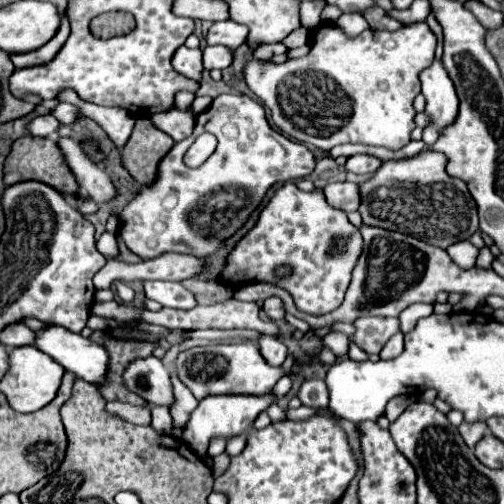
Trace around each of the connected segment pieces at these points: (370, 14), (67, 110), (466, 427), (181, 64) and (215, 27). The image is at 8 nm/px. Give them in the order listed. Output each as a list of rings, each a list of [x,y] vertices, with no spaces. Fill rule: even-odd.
[[[375,7],[371,11],[365,11],[363,17],[367,19],[371,29],[387,29],[387,31],[395,31],[401,27],[401,23],[397,19],[393,19],[387,11],[383,11],[381,7]]]
[[[59,103],[59,105],[51,111],[51,115],[57,117],[57,121],[63,123],[63,125],[73,123],[75,117],[77,117],[77,113],[79,113],[79,111],[77,111],[73,105],[69,105],[69,103]]]
[[[461,423],[459,425],[459,433],[465,439],[469,449],[475,449],[477,441],[483,439],[483,435],[487,433],[487,425],[485,423]]]
[[[181,45],[173,59],[171,59],[175,71],[179,71],[181,75],[189,77],[189,79],[197,79],[201,81],[201,71],[203,71],[203,65],[201,65],[201,49],[189,49],[185,45]]]
[[[231,19],[213,23],[205,37],[207,45],[225,45],[229,49],[237,49],[241,43],[245,43],[245,39],[247,39],[247,27],[231,21]],[[217,41],[233,41],[233,43],[217,43]]]

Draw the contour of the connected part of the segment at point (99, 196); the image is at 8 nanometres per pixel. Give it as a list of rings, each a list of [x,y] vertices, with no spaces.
[[[57,137],[57,145],[63,149],[67,165],[71,165],[71,171],[79,181],[79,189],[83,189],[95,203],[109,203],[117,197],[117,187],[109,175],[83,153],[79,141],[71,137]]]

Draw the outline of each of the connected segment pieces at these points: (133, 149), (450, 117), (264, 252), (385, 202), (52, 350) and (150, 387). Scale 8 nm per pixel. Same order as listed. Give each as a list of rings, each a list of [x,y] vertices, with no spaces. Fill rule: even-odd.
[[[139,117],[127,145],[123,147],[123,165],[129,169],[135,181],[149,187],[155,183],[159,161],[171,147],[171,137],[151,125],[149,119]]]
[[[435,61],[421,73],[421,85],[425,95],[425,115],[429,117],[429,125],[423,129],[423,141],[427,145],[439,139],[439,133],[455,123],[459,113],[459,101],[441,61]]]
[[[285,183],[261,211],[255,227],[231,249],[219,281],[231,289],[239,289],[251,281],[271,281],[271,285],[279,285],[289,291],[299,311],[325,315],[341,305],[351,281],[351,271],[359,259],[361,245],[359,227],[355,227],[341,209],[327,205],[321,187],[307,193],[295,183]],[[277,265],[291,265],[293,275],[275,279],[273,269]]]
[[[421,153],[409,161],[387,161],[365,183],[361,183],[359,213],[365,225],[419,237],[435,247],[447,249],[455,241],[469,239],[477,227],[477,205],[467,183],[445,173],[443,153]]]
[[[45,323],[41,331],[35,333],[35,343],[39,351],[47,353],[65,371],[75,373],[87,383],[101,383],[107,371],[107,351],[103,345],[71,333],[59,325]]]
[[[145,357],[139,361],[131,361],[123,371],[123,383],[129,391],[143,397],[149,405],[171,405],[171,379],[169,371],[157,357]]]

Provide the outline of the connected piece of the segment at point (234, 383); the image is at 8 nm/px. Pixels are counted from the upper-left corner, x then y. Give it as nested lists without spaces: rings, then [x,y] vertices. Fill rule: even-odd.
[[[253,341],[235,345],[193,347],[179,353],[175,367],[177,377],[197,399],[203,399],[207,395],[267,395],[277,379],[283,375],[279,367],[271,367],[265,363],[259,347]]]

